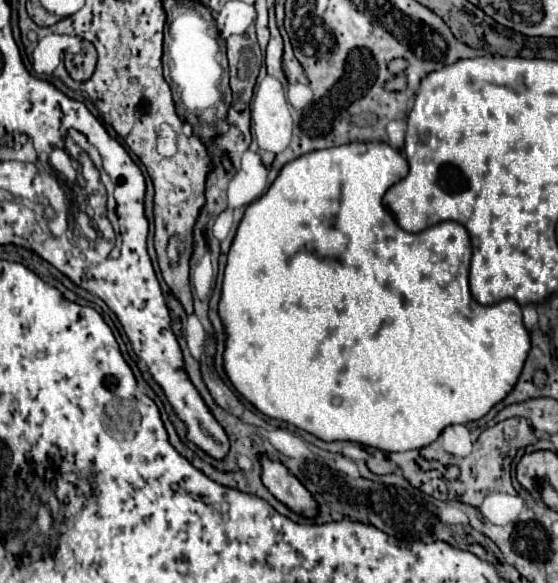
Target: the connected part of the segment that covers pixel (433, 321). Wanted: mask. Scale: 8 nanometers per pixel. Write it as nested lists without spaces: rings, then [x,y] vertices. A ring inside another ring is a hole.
[[[354,141],[340,147],[310,151],[286,163],[278,173],[276,181],[270,185],[270,189],[246,209],[244,219],[238,225],[236,237],[228,253],[224,281],[222,281],[222,295],[218,303],[218,315],[226,333],[224,371],[228,379],[234,385],[234,389],[246,401],[250,401],[260,413],[272,419],[280,419],[290,425],[296,425],[316,435],[322,441],[354,441],[354,443],[362,443],[382,451],[410,451],[410,449],[426,447],[432,441],[436,441],[436,437],[444,427],[454,423],[476,421],[484,417],[498,401],[502,401],[508,395],[508,391],[512,391],[512,387],[516,385],[524,359],[530,351],[530,337],[522,323],[522,309],[514,299],[504,299],[496,305],[480,305],[472,299],[468,289],[468,269],[470,269],[472,247],[470,247],[468,231],[460,223],[442,221],[420,233],[406,233],[402,227],[396,225],[394,217],[384,206],[383,197],[388,187],[404,179],[404,175],[408,175],[408,161],[388,143]],[[364,335],[372,337],[372,355],[370,355],[370,339],[360,341]],[[366,359],[370,369],[368,373],[360,371],[360,363],[364,363]]]

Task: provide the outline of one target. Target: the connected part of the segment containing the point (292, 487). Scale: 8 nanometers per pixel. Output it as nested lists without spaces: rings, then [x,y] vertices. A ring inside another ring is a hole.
[[[262,453],[260,465],[262,465],[262,483],[278,501],[282,501],[286,507],[304,517],[314,517],[318,513],[314,497],[294,475],[288,473],[288,469],[280,461],[272,461],[268,459],[268,455]]]

